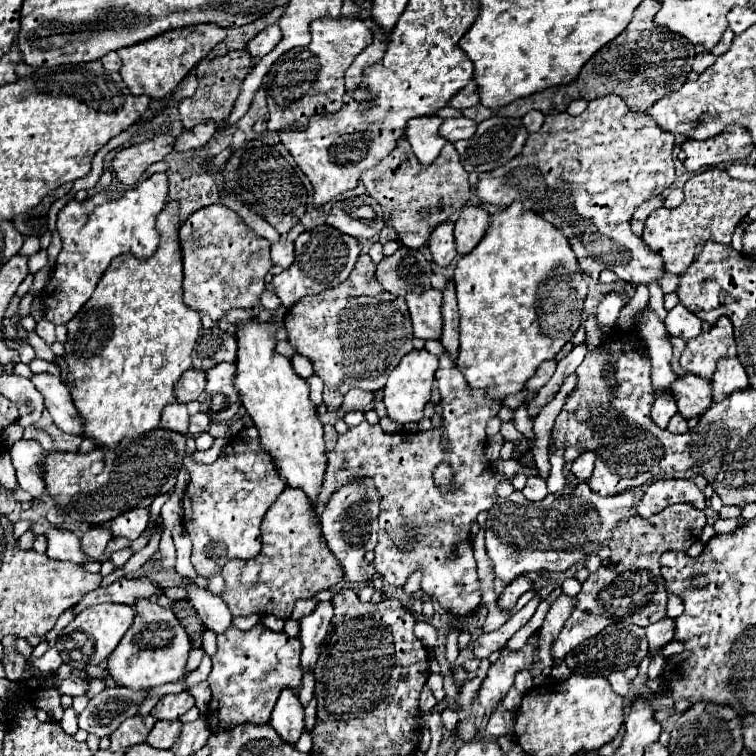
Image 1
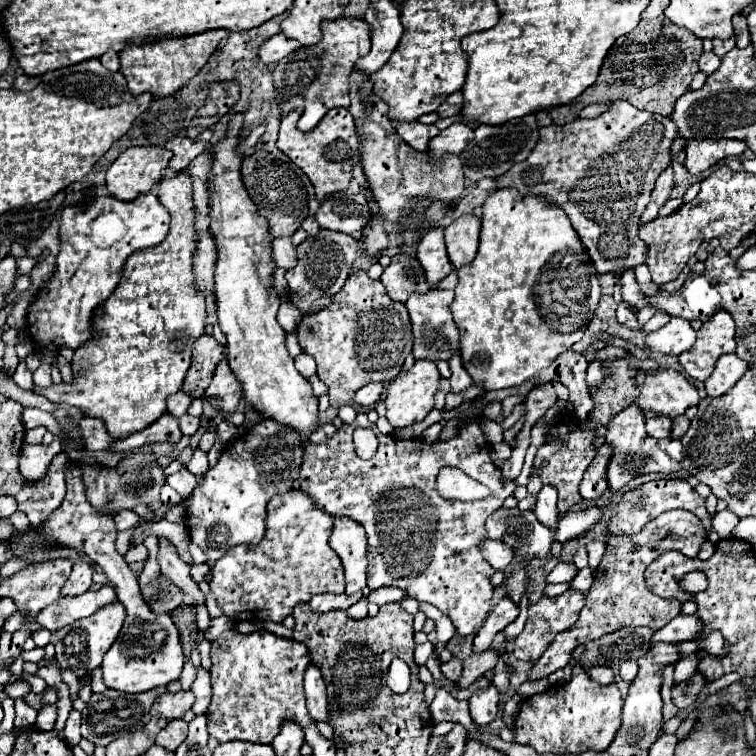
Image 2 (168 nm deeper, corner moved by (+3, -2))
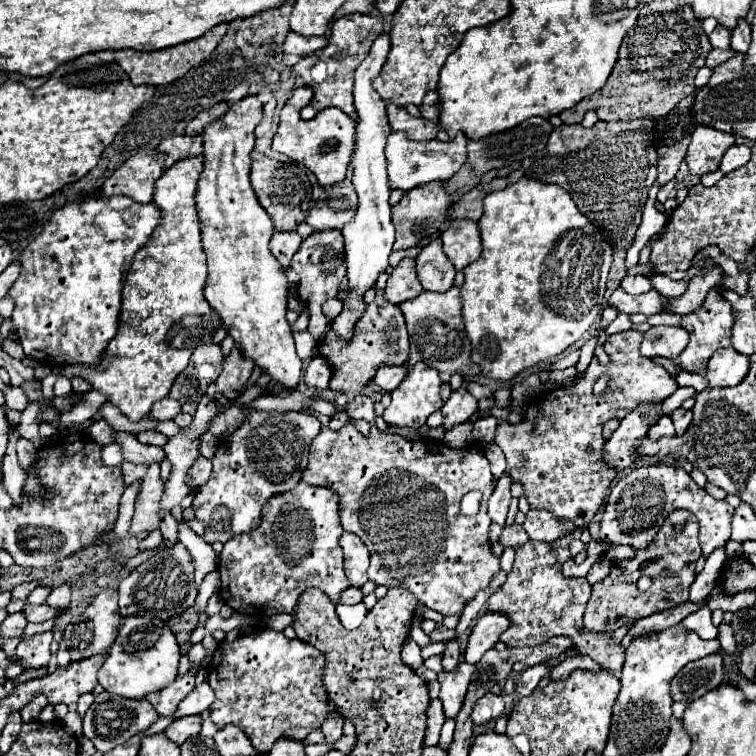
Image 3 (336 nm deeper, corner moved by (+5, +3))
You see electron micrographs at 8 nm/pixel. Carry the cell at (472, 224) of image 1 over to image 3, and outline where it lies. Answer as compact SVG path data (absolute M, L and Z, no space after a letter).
M451 220L449 228L441 234L443 250L457 270L475 262L481 256L479 226L473 220Z

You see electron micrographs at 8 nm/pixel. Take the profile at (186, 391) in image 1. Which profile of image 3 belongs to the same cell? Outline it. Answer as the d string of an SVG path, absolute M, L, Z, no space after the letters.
M163 398L153 404L151 408L151 418L155 420L171 420L181 412L181 402L173 398Z

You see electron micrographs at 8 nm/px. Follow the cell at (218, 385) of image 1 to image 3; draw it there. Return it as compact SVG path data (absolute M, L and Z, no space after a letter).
M235 346L231 350L229 356L225 356L223 360L223 370L215 382L217 386L217 392L225 392L225 390L233 390L233 392L239 392L245 382L249 380L253 372L253 364L249 360L245 360L239 352L239 348Z

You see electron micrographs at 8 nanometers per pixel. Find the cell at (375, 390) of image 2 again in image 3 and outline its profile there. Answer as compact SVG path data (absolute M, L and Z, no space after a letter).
M385 366L385 368L377 370L377 374L371 380L371 384L379 386L385 392L391 392L391 390L395 390L401 384L405 374L407 374L407 366L391 366L391 368Z

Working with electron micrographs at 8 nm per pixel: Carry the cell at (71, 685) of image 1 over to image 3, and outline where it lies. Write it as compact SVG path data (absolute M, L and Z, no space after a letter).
M37 696L37 698L33 698L33 700L21 710L21 718L23 718L23 722L33 722L33 720L37 720L39 712L41 712L45 706L47 706L47 698L45 698L45 696Z

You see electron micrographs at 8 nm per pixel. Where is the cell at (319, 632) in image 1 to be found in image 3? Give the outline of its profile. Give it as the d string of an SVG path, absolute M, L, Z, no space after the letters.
M329 710L327 712L327 716L325 716L323 724L321 724L321 732L325 734L325 742L327 744L331 744L337 738L341 738L341 734L343 734L343 722L345 720L335 710Z

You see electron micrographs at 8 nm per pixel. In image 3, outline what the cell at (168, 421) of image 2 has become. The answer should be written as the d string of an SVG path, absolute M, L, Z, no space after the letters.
M145 430L137 436L143 444L155 444L155 446L165 446L165 442L169 442L169 438L157 430Z

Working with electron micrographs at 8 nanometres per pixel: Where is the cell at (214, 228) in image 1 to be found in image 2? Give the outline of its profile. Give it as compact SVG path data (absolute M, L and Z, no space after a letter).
M207 233L199 235L197 239L197 251L193 255L193 273L197 279L197 289L205 295L213 295L213 271L215 271L215 239Z

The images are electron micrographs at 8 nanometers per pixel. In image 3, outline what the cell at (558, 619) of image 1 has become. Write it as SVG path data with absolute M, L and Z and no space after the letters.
M527 542L517 548L513 570L507 580L489 596L487 610L503 612L509 616L511 626L501 634L501 642L511 648L539 646L551 636L569 636L581 654L591 656L607 670L621 670L625 652L619 644L609 644L609 634L591 634L583 628L583 612L591 596L591 584L587 578L565 578L553 548L547 542Z

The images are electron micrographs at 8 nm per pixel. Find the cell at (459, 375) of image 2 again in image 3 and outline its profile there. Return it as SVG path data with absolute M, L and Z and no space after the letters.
M463 382L463 386L459 390L453 390L449 400L443 404L441 412L445 416L445 420L443 420L445 428L451 428L451 426L461 424L461 422L467 422L469 416L473 412L477 412L477 400L467 392L467 384L469 382Z

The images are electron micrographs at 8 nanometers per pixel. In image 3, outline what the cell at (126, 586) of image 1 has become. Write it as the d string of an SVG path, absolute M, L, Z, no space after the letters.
M27 604L23 608L23 612L25 612L25 616L27 616L29 622L47 622L47 620L53 620L59 614L63 614L63 610L57 612L57 608L49 608L49 604L41 604L41 606Z

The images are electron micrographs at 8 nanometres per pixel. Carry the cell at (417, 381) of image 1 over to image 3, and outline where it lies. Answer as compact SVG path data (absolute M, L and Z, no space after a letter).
M425 364L411 366L403 384L391 392L391 406L383 412L385 422L393 426L421 428L429 414L443 406L439 390L441 378L437 370Z

